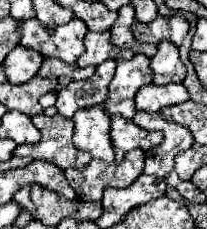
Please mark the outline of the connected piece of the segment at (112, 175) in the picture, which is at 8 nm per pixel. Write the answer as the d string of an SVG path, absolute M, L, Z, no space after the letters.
M130 150L124 156L122 164L106 164L106 162L92 160L82 170L66 170L66 180L70 182L70 186L78 194L80 202L100 202L102 192L108 186L112 186L112 188L128 188L128 186L132 186L136 182L136 178L142 174L142 170L144 170L144 152L142 150Z

